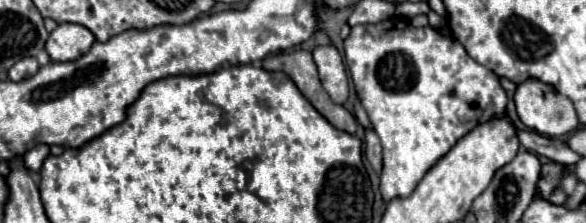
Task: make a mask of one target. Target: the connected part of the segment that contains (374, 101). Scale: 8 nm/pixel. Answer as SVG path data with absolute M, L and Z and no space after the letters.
M401 18L353 26L345 40L345 62L361 106L367 110L373 130L383 144L381 194L385 202L395 196L409 196L423 174L447 154L463 134L475 128L477 122L487 122L493 114L503 114L507 106L507 94L501 88L497 74L469 58L461 42L451 36L441 36L431 26L415 28Z

